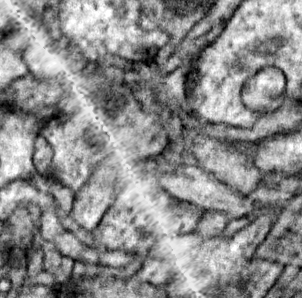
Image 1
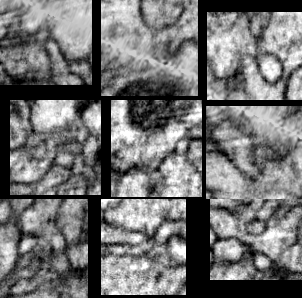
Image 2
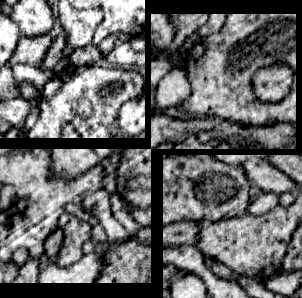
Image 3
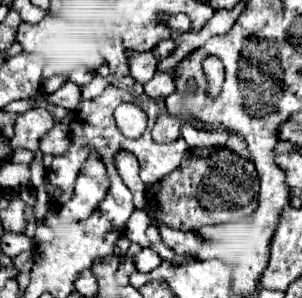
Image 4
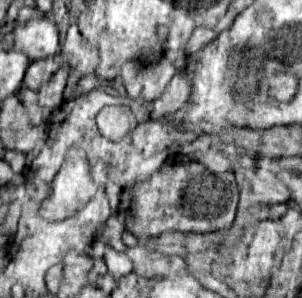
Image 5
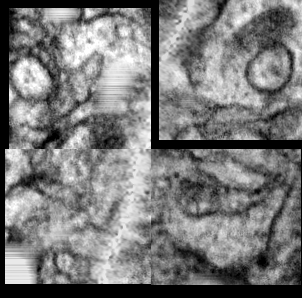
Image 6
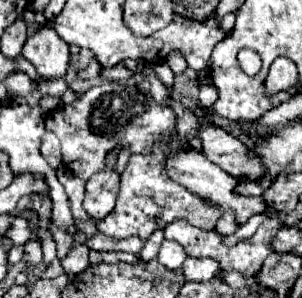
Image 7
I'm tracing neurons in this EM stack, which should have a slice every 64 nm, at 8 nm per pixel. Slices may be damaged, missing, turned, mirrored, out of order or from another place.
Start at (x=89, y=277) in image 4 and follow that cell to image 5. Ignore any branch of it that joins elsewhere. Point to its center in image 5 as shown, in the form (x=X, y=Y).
(x=54, y=278)

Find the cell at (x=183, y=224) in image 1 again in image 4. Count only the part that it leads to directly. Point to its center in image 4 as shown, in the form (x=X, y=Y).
(x=214, y=185)

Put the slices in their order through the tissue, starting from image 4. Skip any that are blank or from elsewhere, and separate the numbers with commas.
4, 5, 3, 6, 1, 7, 2

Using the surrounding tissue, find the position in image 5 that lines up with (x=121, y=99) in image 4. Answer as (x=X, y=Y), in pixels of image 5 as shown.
(x=104, y=102)

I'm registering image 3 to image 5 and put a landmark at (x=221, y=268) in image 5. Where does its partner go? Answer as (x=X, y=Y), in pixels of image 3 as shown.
(x=233, y=256)

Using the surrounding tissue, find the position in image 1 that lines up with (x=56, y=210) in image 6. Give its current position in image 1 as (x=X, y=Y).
(x=51, y=209)

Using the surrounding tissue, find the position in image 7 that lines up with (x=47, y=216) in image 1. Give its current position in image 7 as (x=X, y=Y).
(x=60, y=207)

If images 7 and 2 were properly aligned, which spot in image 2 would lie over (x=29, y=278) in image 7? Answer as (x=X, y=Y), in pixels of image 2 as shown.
(x=37, y=271)

